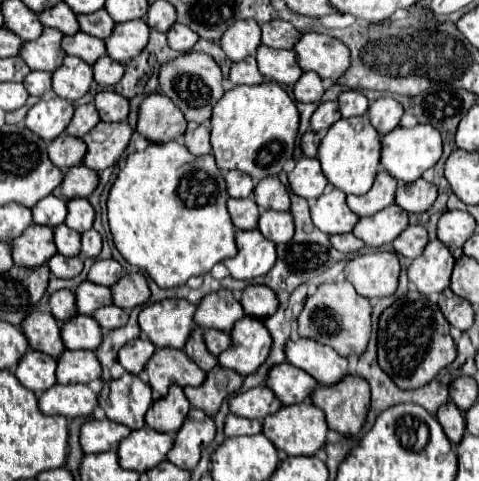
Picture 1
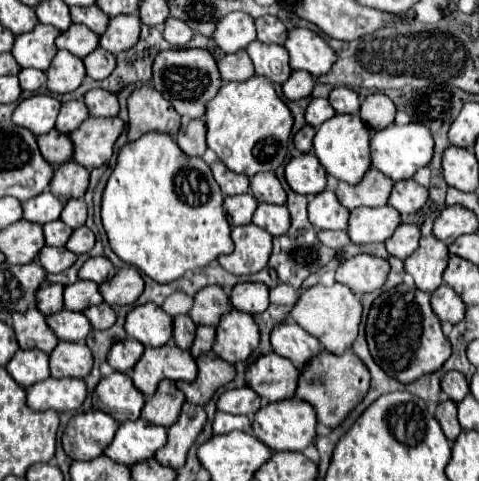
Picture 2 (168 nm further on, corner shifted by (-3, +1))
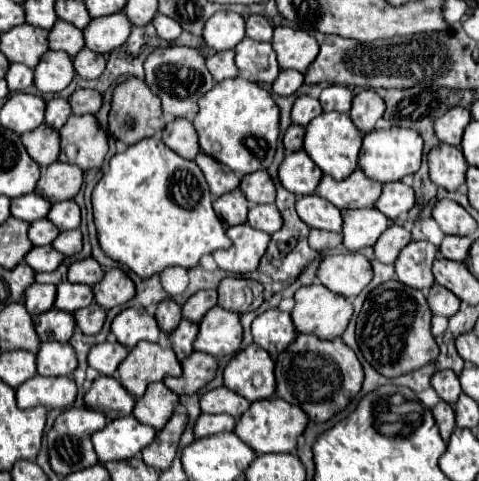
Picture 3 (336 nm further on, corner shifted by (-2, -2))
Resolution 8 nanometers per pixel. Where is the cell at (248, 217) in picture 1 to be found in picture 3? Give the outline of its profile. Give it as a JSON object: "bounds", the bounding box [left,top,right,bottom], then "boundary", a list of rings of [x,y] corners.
{"bounds":[212,189,250,225],"boundary":[[[234,189],[212,203],[216,215],[226,223],[226,225],[240,225],[246,223],[246,213],[250,209],[248,199],[242,195],[240,189]]]}

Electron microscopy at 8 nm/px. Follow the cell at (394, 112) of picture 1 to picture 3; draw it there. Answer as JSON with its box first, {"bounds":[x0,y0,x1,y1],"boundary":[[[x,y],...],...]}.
{"bounds":[350,91,386,135],"boundary":[[[360,91],[354,99],[352,99],[352,109],[350,109],[350,119],[354,121],[354,125],[358,127],[358,131],[362,135],[370,133],[376,127],[376,121],[382,117],[386,105],[382,101],[382,97],[372,91]]]}

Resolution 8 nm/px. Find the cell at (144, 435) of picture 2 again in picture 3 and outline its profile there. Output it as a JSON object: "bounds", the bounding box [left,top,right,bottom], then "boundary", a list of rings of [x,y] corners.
{"bounds":[92,415,156,461],"boundary":[[[132,415],[110,421],[104,429],[92,435],[92,443],[98,459],[104,461],[124,461],[138,457],[144,447],[148,447],[156,437],[152,427],[138,423]]]}

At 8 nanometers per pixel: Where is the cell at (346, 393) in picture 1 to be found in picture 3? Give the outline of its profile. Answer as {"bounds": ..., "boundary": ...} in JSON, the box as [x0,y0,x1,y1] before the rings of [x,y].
{"bounds":[276,335,364,423],"boundary":[[[298,335],[282,355],[276,357],[276,397],[294,403],[306,411],[308,419],[314,423],[324,423],[358,395],[364,371],[356,353],[338,337],[338,339],[318,339],[316,335]]]}

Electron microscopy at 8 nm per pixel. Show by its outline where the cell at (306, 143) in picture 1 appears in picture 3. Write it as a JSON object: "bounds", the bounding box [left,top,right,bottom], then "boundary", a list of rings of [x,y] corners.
{"bounds":[284,125,304,151],"boundary":[[[290,125],[288,131],[284,133],[284,147],[286,151],[298,151],[302,149],[304,143],[304,127],[302,125]]]}

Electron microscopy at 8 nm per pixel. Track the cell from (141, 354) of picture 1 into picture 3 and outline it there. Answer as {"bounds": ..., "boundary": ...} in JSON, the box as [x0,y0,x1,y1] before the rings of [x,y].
{"bounds":[88,341,128,375],"boundary":[[[104,341],[90,349],[88,365],[102,375],[114,375],[118,369],[118,363],[122,363],[126,355],[128,355],[128,349],[122,347],[118,341]]]}

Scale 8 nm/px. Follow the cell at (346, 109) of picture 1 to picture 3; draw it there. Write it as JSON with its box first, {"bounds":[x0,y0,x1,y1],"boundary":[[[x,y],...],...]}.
{"bounds":[320,85,352,113],"boundary":[[[328,85],[322,89],[320,103],[324,111],[340,111],[346,113],[352,107],[352,93],[344,85]]]}

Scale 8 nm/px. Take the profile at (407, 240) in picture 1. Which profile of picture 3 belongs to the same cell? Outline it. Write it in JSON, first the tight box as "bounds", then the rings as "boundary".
{"bounds":[374,225,410,263],"boundary":[[[390,225],[376,241],[374,245],[374,257],[380,263],[394,263],[398,257],[398,251],[410,243],[410,231],[406,231],[402,225]]]}

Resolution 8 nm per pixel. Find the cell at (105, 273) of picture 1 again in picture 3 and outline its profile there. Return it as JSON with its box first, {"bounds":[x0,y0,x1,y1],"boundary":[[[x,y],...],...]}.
{"bounds":[68,257,104,285],"boundary":[[[88,257],[82,261],[74,261],[68,267],[68,281],[70,283],[86,283],[86,285],[94,285],[104,277],[102,267],[98,265],[96,259]]]}

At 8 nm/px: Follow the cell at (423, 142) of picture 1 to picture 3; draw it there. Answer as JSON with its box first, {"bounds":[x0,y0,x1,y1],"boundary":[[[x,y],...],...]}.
{"bounds":[360,129,422,183],"boundary":[[[374,129],[362,137],[362,149],[360,149],[360,169],[364,175],[378,183],[390,183],[400,181],[404,175],[416,173],[420,169],[422,161],[422,137],[412,129]]]}

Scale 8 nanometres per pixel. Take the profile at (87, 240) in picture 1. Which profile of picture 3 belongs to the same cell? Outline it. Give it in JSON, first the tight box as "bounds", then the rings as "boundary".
{"bounds":[52,229,82,255],"boundary":[[[72,229],[72,231],[60,231],[60,235],[54,239],[52,247],[56,251],[60,251],[62,255],[74,255],[82,249],[82,233],[80,229]]]}

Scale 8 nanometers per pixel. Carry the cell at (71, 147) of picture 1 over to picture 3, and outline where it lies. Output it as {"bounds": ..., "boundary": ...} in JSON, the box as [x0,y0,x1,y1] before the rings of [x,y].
{"bounds":[22,125,60,167],"boundary":[[[42,125],[42,127],[36,127],[34,131],[28,131],[26,135],[22,135],[22,143],[24,143],[28,155],[40,167],[46,167],[46,165],[58,161],[60,139],[58,139],[58,131],[54,131],[52,127]]]}

